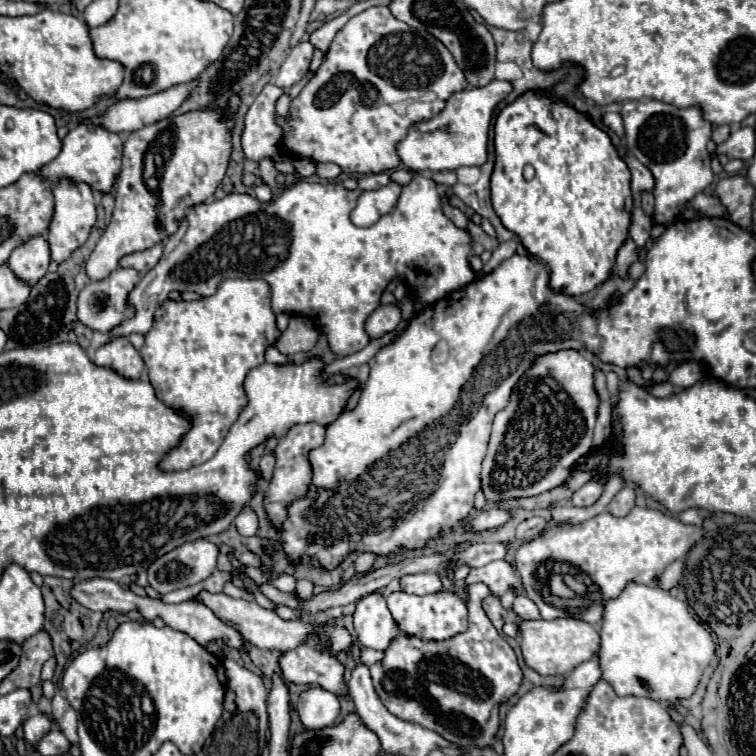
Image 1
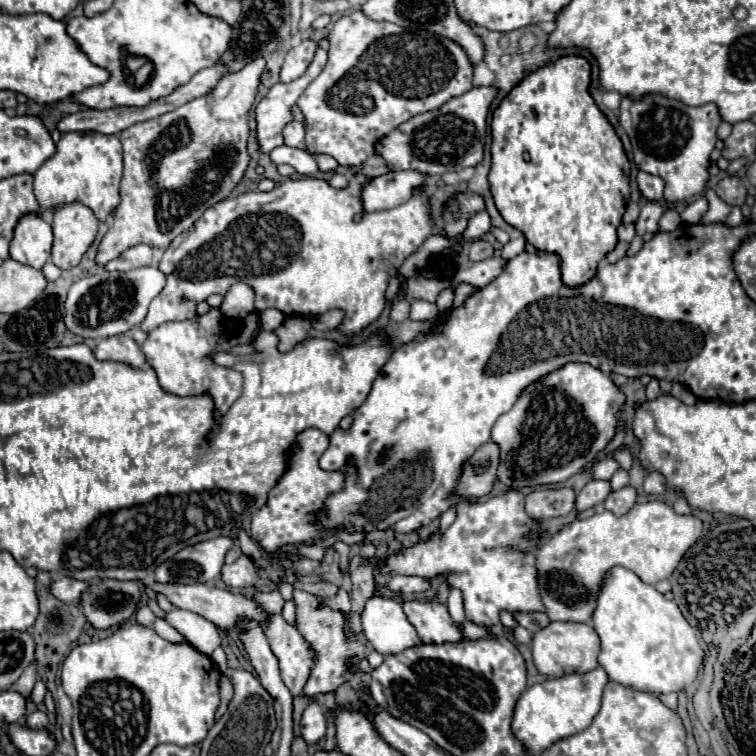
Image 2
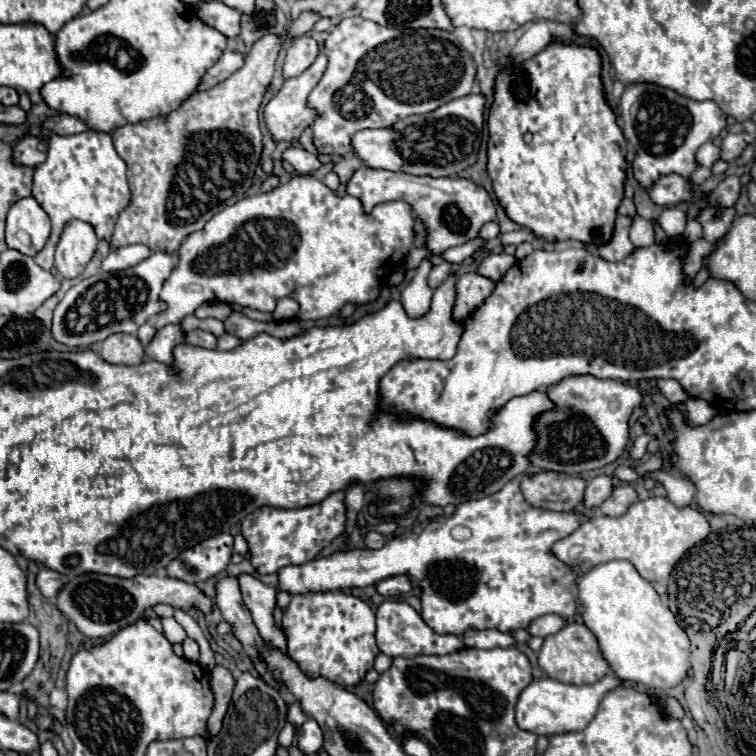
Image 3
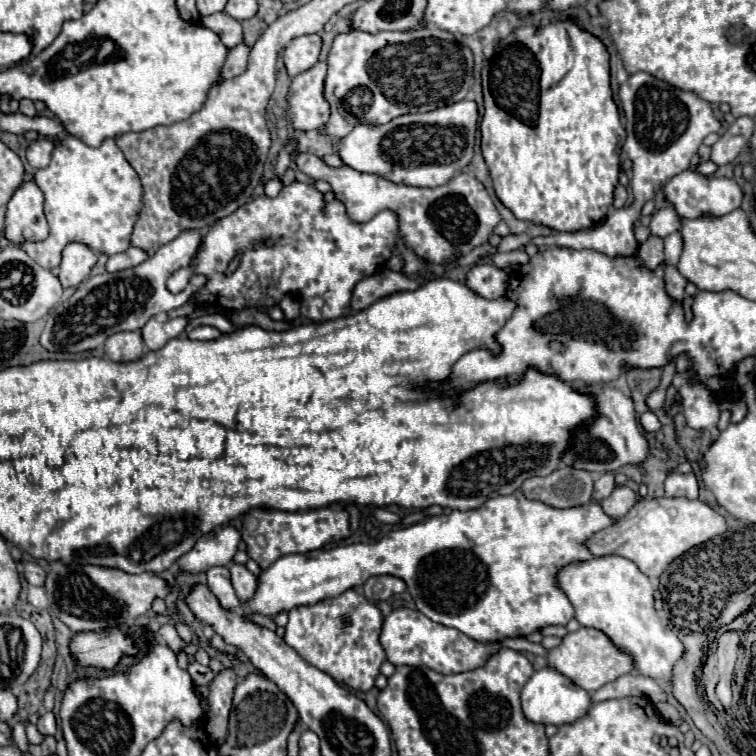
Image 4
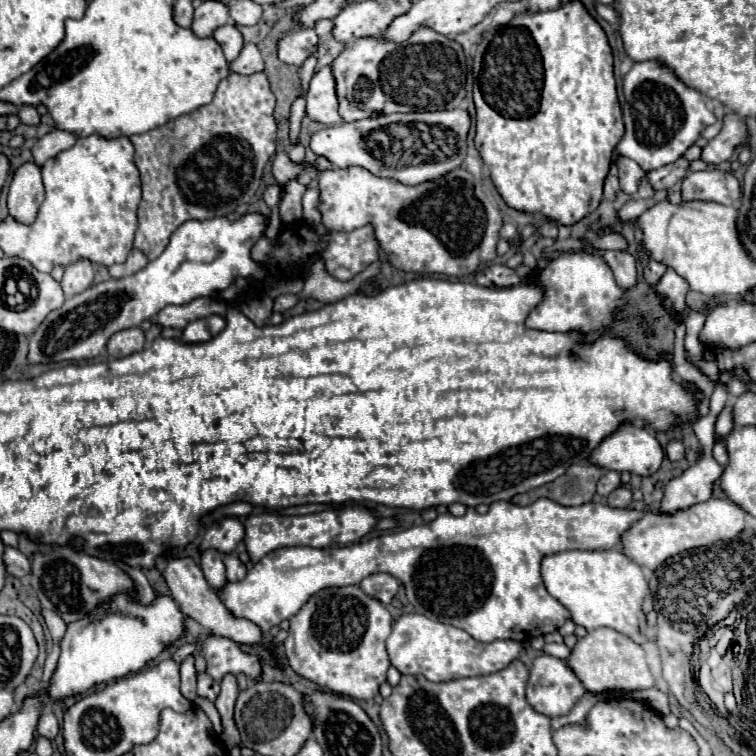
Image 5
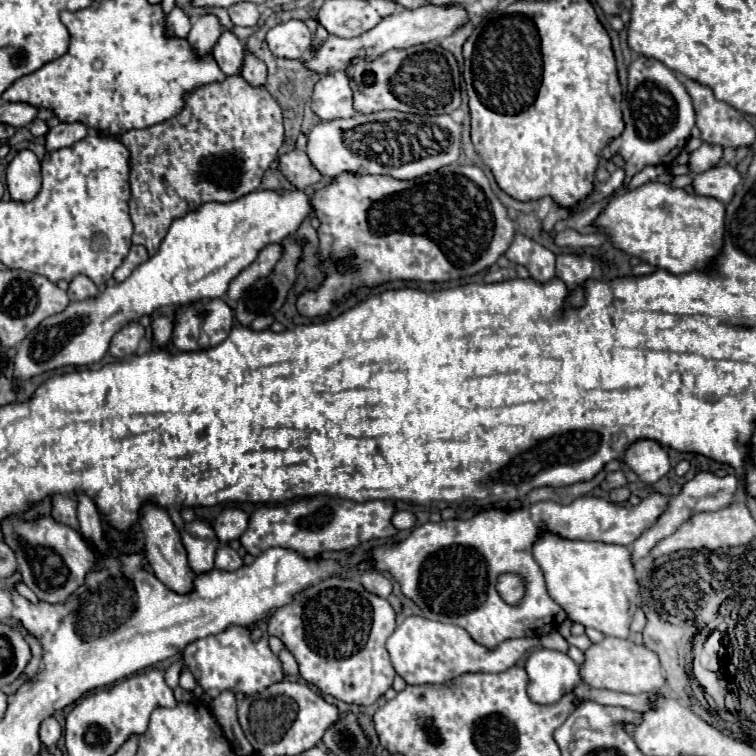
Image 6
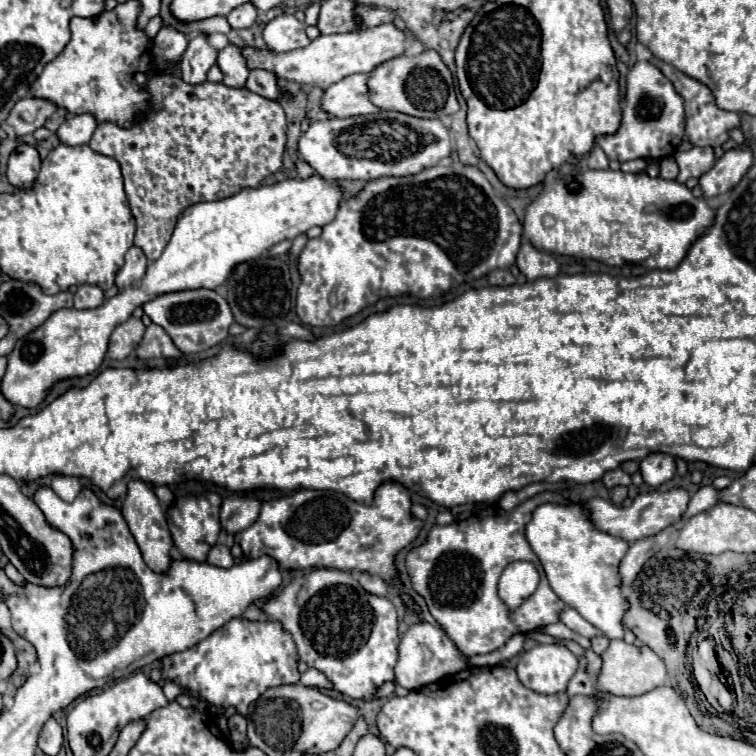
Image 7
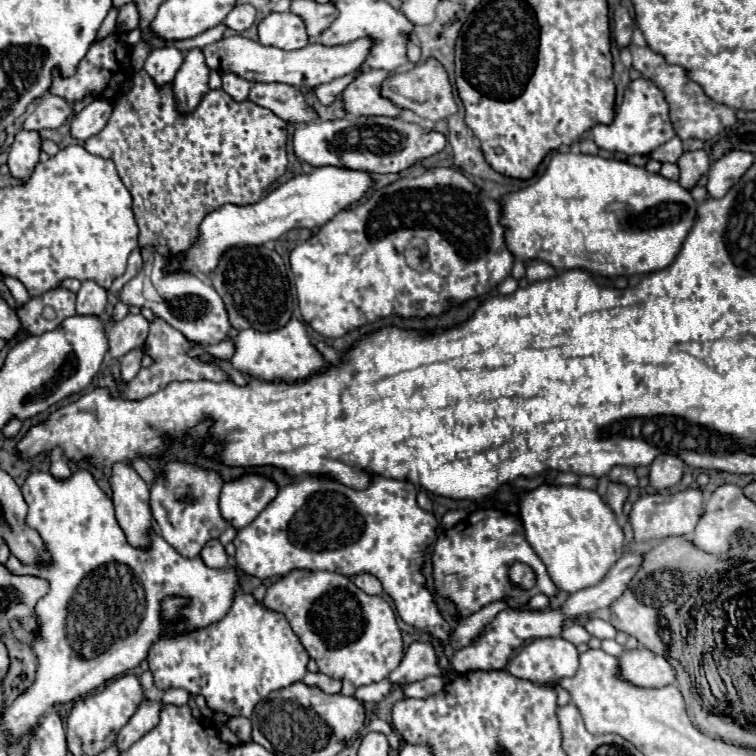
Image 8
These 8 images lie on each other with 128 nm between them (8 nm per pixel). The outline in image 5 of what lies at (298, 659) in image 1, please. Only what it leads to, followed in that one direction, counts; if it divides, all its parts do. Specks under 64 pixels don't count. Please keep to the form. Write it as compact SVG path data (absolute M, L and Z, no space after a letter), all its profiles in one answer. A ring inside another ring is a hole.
M226 554L224 556L224 566L226 566L226 578L228 580L242 580L246 576L246 566L238 560L236 554Z

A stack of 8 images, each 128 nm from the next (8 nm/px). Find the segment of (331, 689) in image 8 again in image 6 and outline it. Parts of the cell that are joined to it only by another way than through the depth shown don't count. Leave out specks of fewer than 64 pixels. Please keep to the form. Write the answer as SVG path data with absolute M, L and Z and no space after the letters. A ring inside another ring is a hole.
M283 649L282 651L280 651L278 657L282 662L286 673L290 675L299 674L298 664L293 655L288 650Z

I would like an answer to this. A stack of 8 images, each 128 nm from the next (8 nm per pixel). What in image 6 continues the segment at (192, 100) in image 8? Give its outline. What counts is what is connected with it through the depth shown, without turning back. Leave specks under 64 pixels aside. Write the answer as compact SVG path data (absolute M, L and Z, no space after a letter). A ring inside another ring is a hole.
M208 14L194 22L186 40L190 42L196 56L208 56L208 54L212 54L220 34L222 34L222 26L218 24L218 18Z

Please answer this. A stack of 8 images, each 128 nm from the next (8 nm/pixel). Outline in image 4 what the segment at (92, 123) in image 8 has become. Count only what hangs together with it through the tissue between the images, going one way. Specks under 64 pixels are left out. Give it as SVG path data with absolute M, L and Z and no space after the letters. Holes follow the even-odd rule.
M38 138L38 140L30 142L30 146L26 150L26 158L28 158L30 166L32 168L46 168L52 158L54 146L56 146L56 142L50 138Z

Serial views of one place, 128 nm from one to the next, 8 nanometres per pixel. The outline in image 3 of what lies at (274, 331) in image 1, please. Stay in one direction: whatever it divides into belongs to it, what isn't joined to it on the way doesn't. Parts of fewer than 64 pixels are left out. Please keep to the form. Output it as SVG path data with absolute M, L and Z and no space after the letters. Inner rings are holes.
M168 324L156 332L154 340L146 346L146 354L150 360L160 360L164 364L170 364L172 362L172 348L180 342L182 342L180 326Z

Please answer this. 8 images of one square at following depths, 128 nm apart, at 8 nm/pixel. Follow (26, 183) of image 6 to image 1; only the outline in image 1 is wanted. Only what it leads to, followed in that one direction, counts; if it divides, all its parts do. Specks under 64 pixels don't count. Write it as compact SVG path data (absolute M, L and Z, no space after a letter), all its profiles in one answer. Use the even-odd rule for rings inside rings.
M42 234L32 236L22 246L14 248L8 260L8 266L16 272L16 276L20 276L20 280L32 286L48 272L48 264L50 264L50 244Z

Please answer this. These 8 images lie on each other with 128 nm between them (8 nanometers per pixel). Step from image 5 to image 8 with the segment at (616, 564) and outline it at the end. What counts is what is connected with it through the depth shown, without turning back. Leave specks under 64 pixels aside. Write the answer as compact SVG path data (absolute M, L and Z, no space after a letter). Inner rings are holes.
M544 482L530 492L518 494L518 506L526 540L546 564L552 582L568 594L600 582L624 554L624 532L596 490Z

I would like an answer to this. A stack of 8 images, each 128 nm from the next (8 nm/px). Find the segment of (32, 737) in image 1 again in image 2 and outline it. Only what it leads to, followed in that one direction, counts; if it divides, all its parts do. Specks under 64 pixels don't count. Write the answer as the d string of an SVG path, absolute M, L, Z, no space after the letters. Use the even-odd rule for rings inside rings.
M34 712L34 714L30 714L26 720L22 720L24 724L28 724L30 728L36 728L36 730L42 730L42 728L46 728L48 726L48 718L46 718L46 714L44 712Z

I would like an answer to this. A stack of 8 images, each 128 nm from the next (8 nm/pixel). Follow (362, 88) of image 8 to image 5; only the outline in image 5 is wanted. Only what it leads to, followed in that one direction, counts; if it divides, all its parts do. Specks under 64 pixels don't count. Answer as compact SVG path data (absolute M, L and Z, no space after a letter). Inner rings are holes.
M326 66L316 72L310 80L310 88L306 94L306 114L314 122L322 124L340 124L342 116L338 112L338 96L336 96L336 80L332 68Z

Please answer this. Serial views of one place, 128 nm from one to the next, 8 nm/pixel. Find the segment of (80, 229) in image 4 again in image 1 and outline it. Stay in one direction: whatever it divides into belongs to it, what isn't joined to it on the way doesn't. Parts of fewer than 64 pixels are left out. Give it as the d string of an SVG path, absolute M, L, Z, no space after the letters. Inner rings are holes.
M78 124L62 140L62 152L52 162L42 166L38 174L50 184L58 184L60 180L66 178L70 182L86 182L92 190L98 190L100 194L110 194L120 174L120 160L122 138L118 134L112 134L94 124Z

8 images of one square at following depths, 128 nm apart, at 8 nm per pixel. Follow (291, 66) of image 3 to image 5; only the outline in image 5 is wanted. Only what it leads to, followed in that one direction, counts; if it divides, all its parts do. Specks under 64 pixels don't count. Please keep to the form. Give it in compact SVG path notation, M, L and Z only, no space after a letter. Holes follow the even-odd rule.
M296 26L278 40L278 58L286 64L302 66L304 60L316 50L318 36L312 28Z

